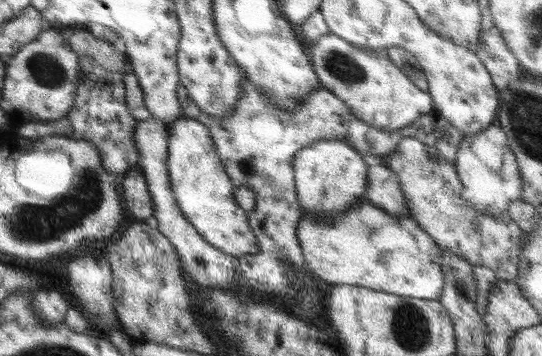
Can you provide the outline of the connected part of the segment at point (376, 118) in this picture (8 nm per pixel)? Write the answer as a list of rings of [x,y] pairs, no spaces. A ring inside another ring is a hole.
[[[331,32],[313,42],[311,62],[322,86],[375,128],[395,131],[409,127],[434,107],[428,92],[420,90],[385,53],[357,48]]]

